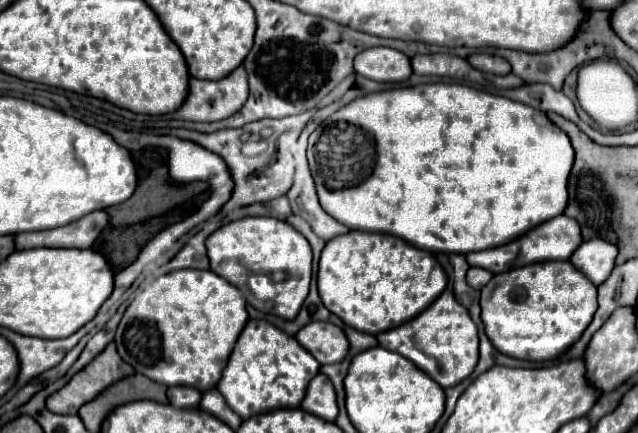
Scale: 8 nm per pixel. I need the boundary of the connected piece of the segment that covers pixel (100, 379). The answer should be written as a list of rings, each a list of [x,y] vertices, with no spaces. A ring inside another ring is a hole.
[[[108,343],[108,347],[98,353],[98,357],[94,357],[62,389],[46,399],[46,407],[52,413],[76,415],[86,401],[92,401],[98,393],[102,393],[102,389],[128,375],[134,375],[134,369],[130,369],[130,365],[118,357],[116,345]]]

